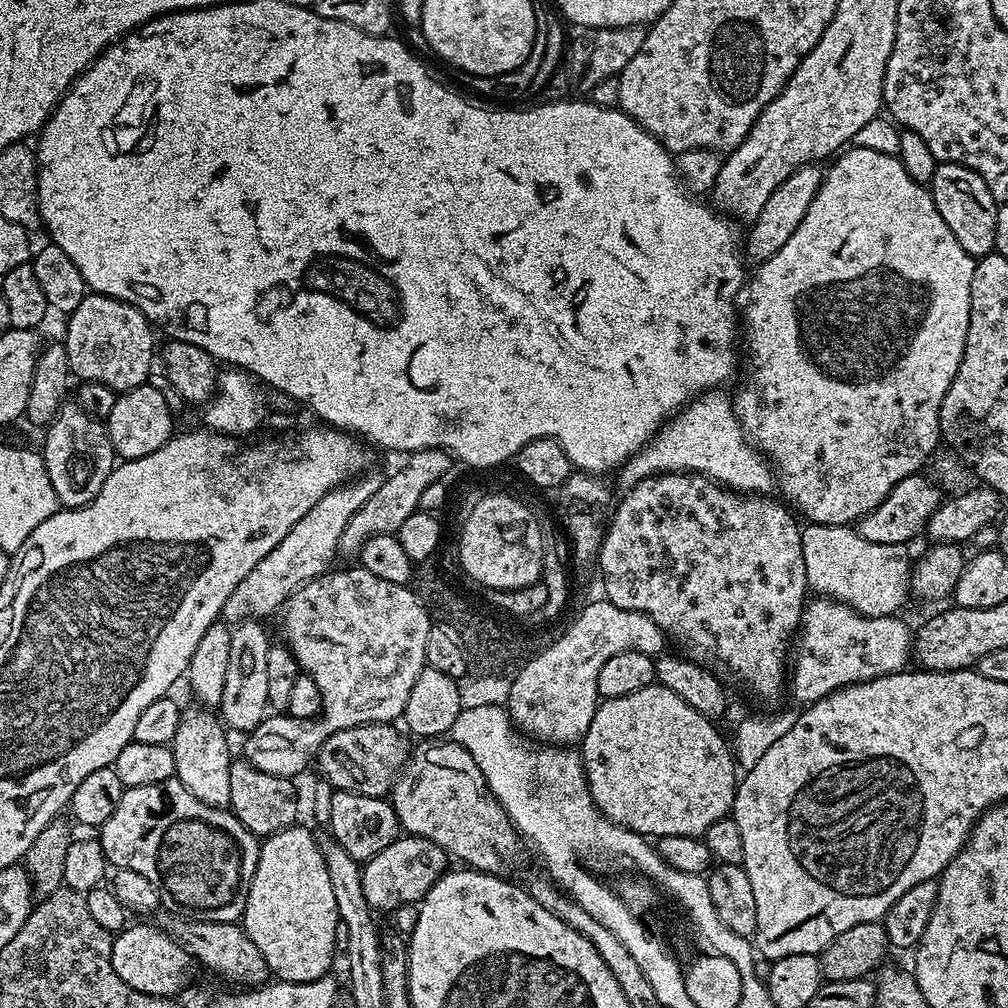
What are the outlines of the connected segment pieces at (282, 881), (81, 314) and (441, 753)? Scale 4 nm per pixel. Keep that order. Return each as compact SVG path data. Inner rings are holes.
M300 827L283 828L261 843L260 857L250 882L250 890L246 894L242 917L243 930L250 942L258 946L258 954L266 958L269 973L285 984L314 982L333 971L332 959L338 955L336 928L341 924L323 851L320 846L316 846L311 834Z
M88 294L67 320L68 329L62 343L77 381L102 382L102 386L110 386L118 394L148 382L148 376L154 371L154 328L132 304L109 296Z
M449 745L415 749L407 770L401 771L390 789L396 821L407 835L434 842L453 861L461 860L461 865L477 872L492 872L499 864L519 858L522 837L492 797L472 755L460 745Z

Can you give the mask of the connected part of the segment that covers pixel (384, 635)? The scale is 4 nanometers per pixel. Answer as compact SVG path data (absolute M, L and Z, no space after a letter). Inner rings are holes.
M359 566L348 568L345 572L334 571L305 582L283 604L284 632L288 635L286 643L306 675L310 678L320 676L318 690L324 688L324 706L315 720L303 720L287 714L269 715L254 731L243 737L243 759L258 770L266 770L266 774L296 778L299 772L307 770L308 764L310 768L314 754L338 728L399 721L406 710L410 689L426 666L426 638L433 621L428 620L429 609L420 604L411 587L386 582L386 578L378 578L378 574L370 574L370 570Z

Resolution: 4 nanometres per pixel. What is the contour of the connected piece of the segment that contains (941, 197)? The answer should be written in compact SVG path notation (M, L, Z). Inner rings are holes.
M940 162L937 163L934 170L930 191L934 206L938 206L938 214L942 214L942 222L946 222L946 226L950 226L950 234L954 234L954 238L958 238L962 250L966 250L966 254L970 254L974 258L993 255L996 247L996 209L998 201L990 194L984 179L974 170L970 170L961 164Z

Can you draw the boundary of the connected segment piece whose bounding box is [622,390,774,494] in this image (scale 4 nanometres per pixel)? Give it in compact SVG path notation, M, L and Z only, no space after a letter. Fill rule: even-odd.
M709 390L701 392L699 396L688 401L675 416L665 423L664 427L624 465L625 485L631 486L647 476L654 476L661 472L697 472L700 476L707 476L718 484L737 494L768 494L774 488L774 469L768 463L763 452L748 439L736 416L736 410L731 399L723 396L723 391Z

